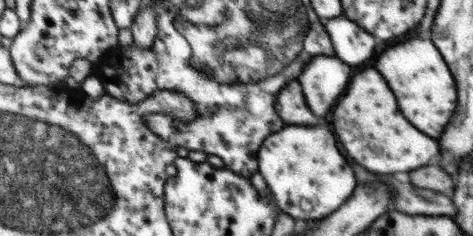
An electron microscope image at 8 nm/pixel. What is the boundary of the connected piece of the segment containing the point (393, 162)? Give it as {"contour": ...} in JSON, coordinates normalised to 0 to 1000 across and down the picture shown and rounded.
{"contour":[[[776,288],[742,331],[729,407],[704,466],[704,534],[729,644],[789,737],[865,729],[928,661],[926,597],[890,568],[844,475],[839,424],[793,288]]]}

